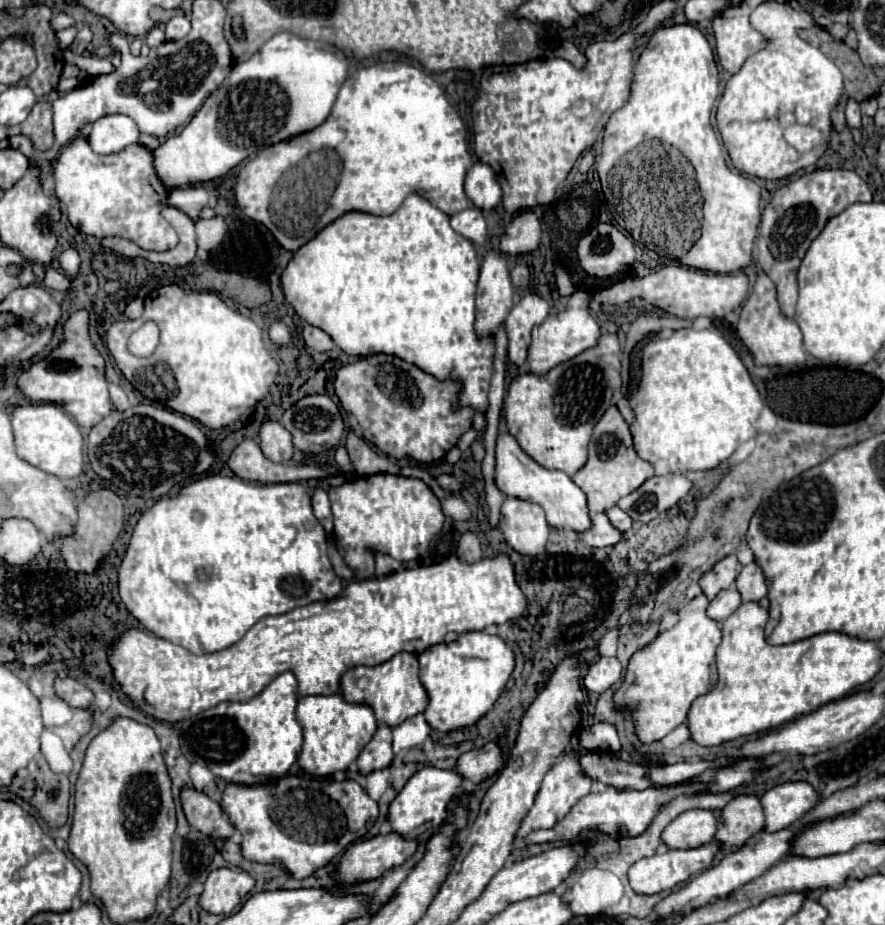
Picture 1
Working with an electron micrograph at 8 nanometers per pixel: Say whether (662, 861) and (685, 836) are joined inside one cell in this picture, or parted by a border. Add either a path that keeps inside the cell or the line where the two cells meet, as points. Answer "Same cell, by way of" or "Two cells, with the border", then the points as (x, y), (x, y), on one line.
Two cells, with the border (663, 848), (671, 850), (688, 850), (691, 848), (700, 848), (701, 846), (713, 843), (714, 841)

